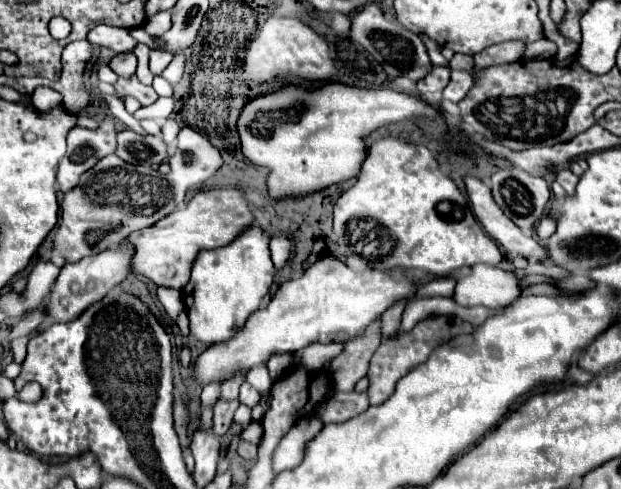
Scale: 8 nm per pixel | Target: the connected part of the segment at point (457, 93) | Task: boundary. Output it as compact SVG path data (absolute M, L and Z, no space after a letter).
M451 71L451 79L449 85L443 89L443 99L449 99L453 103L459 103L469 87L473 87L473 75L467 71Z

